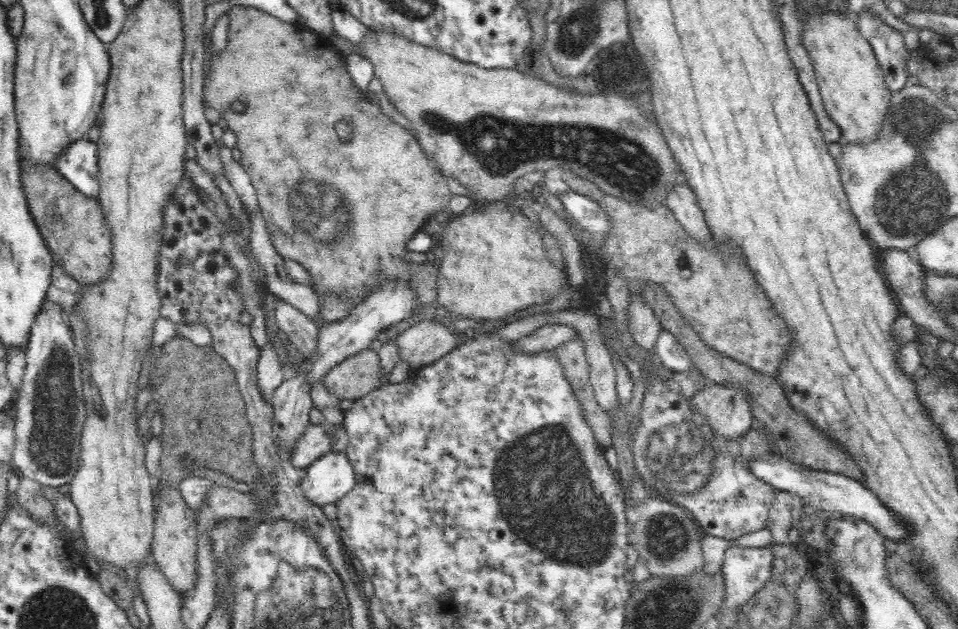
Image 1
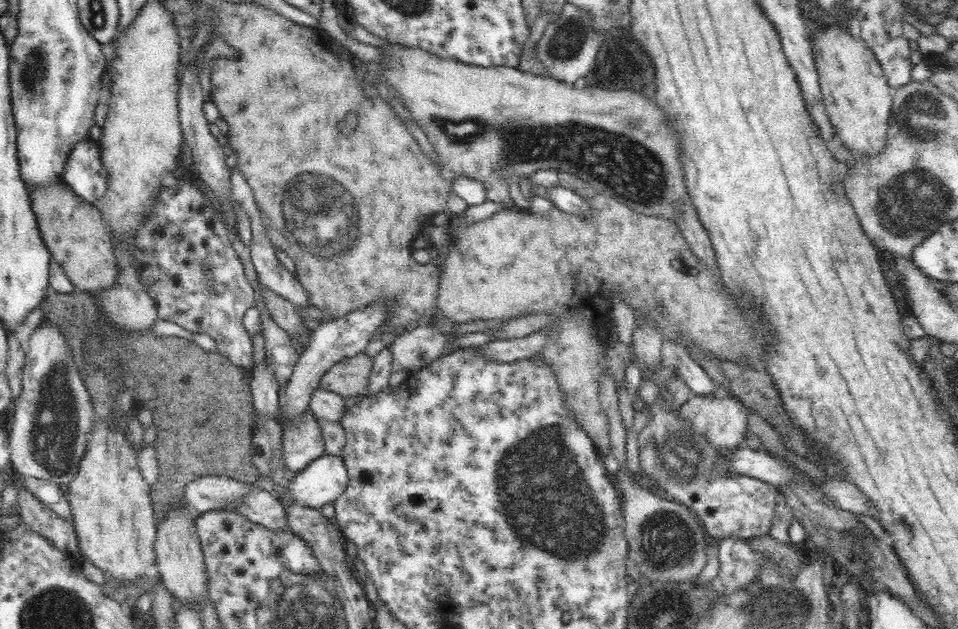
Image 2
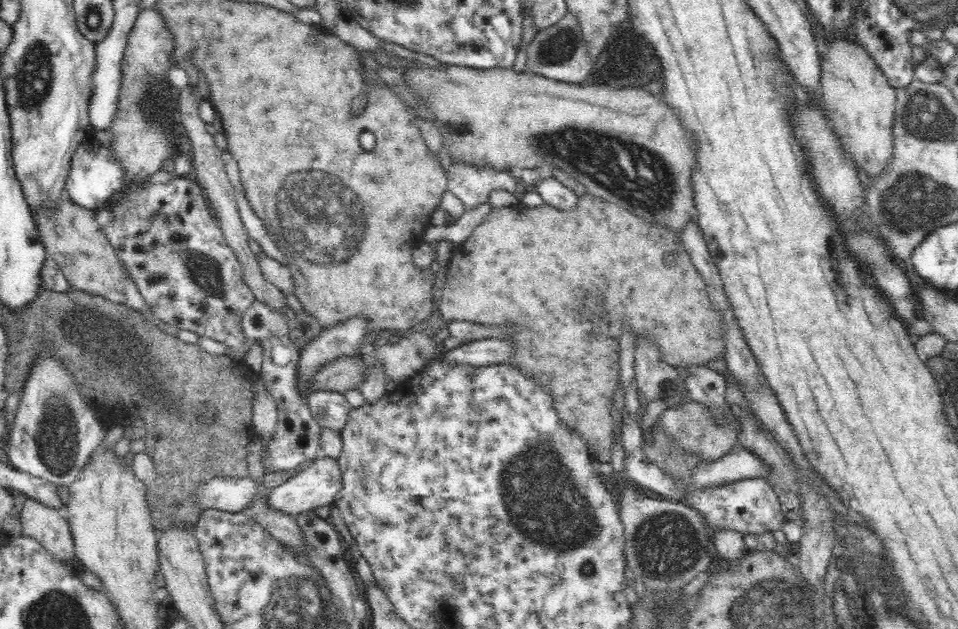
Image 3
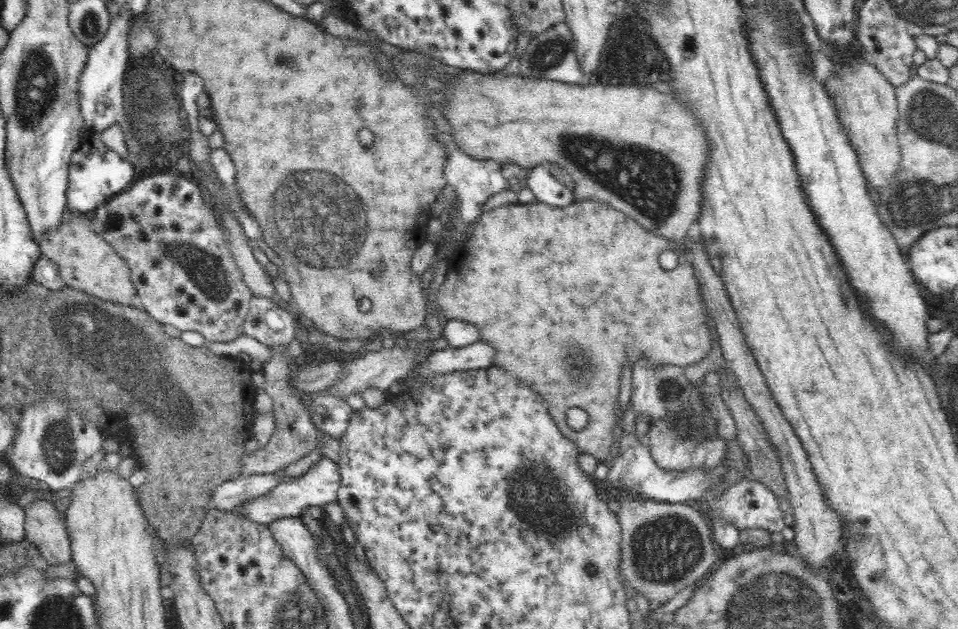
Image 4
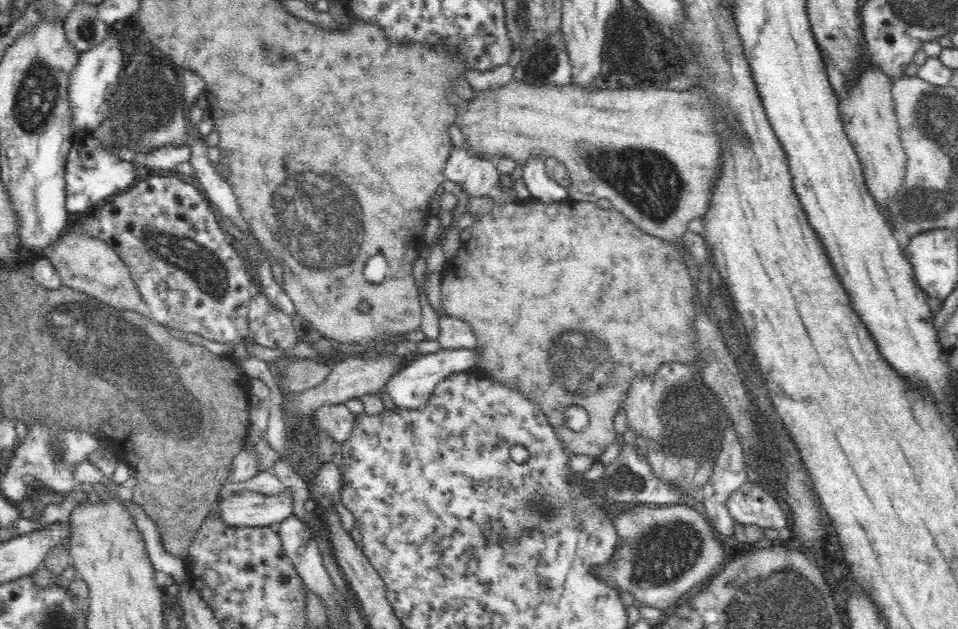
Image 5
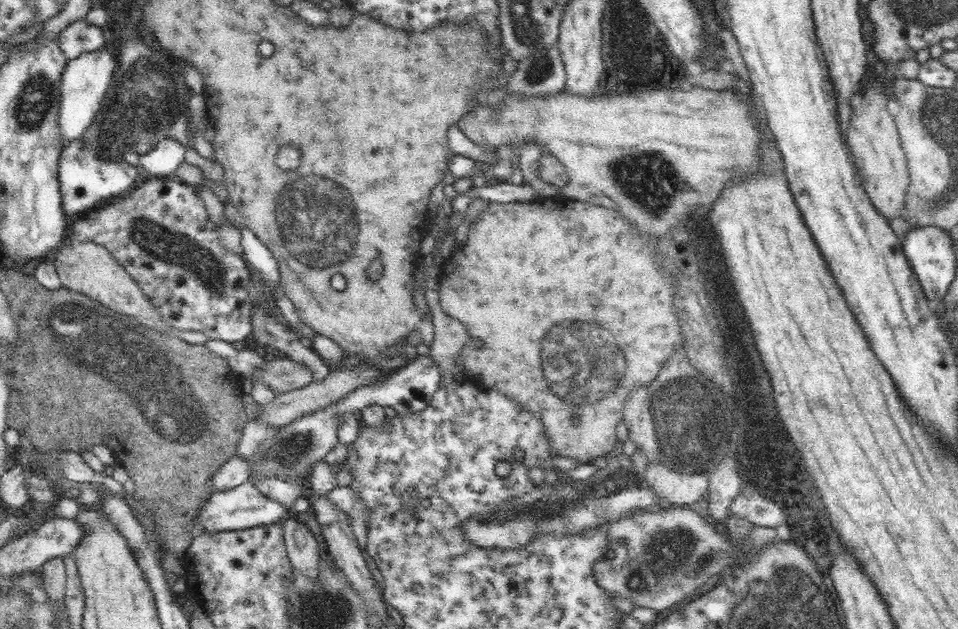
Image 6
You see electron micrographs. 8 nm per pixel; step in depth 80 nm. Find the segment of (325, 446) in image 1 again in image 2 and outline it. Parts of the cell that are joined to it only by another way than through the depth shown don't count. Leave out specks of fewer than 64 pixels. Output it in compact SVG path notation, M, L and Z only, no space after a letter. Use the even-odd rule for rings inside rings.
M308 409L293 423L283 426L281 455L288 470L295 474L325 453L325 442L317 418Z

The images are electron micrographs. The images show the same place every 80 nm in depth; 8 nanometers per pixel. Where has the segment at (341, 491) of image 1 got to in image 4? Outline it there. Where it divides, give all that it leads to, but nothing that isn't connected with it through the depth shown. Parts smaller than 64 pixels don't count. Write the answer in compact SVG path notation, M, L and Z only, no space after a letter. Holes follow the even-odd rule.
M323 456L305 475L289 482L280 480L270 492L261 494L258 498L248 499L235 510L235 513L249 518L252 522L265 525L278 518L298 517L304 508L308 510L311 506L324 507L328 502L337 502L336 496L340 485L341 474L338 464L331 458Z

